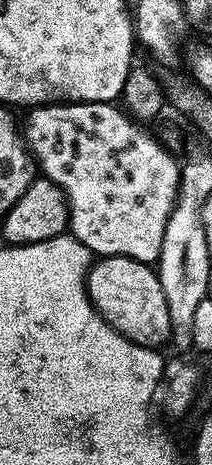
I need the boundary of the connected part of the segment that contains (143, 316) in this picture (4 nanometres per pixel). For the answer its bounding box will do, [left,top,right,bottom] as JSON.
[86,257,170,350]

